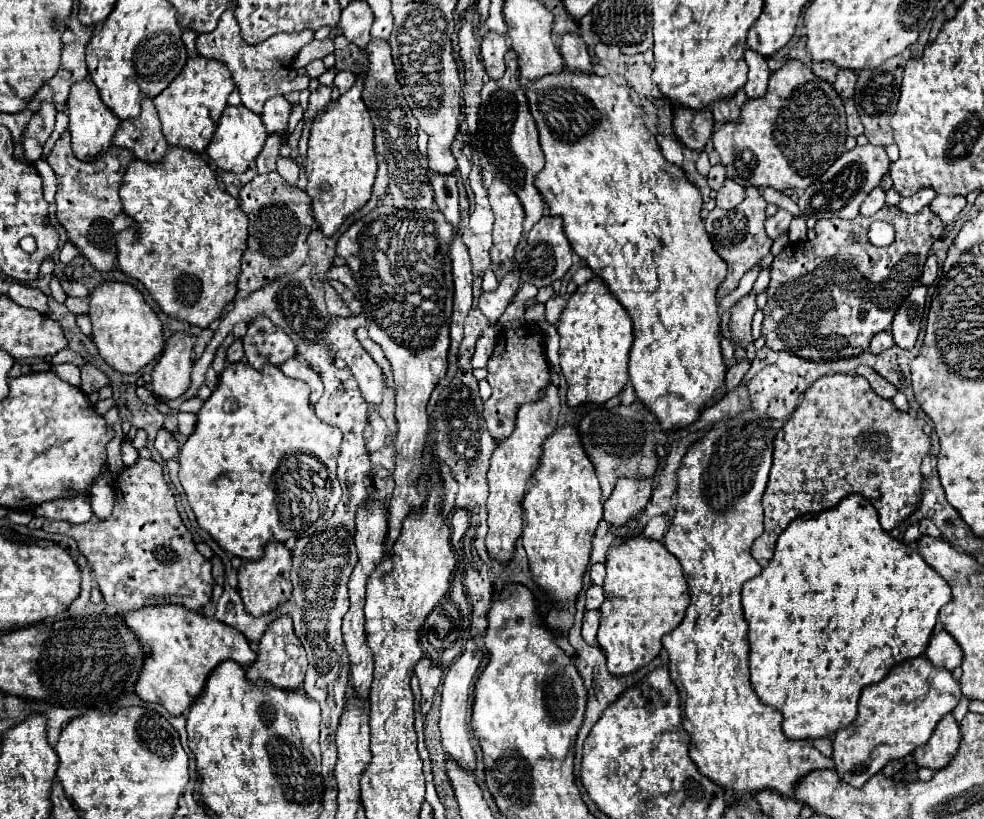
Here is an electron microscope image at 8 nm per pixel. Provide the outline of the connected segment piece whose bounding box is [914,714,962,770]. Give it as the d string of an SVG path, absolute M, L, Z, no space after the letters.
M948 714L938 722L934 736L924 746L914 750L914 760L918 766L926 766L932 770L946 768L960 750L960 744L962 744L960 726L954 720L954 716Z

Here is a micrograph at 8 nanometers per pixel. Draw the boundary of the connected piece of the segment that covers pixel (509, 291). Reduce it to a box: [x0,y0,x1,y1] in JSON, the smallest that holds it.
[478,258,520,324]

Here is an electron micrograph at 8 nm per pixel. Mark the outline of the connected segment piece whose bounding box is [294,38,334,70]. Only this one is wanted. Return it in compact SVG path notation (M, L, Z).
M326 38L326 40L312 40L308 46L304 46L302 48L302 52L296 56L296 60L294 60L294 68L298 70L298 68L304 68L310 60L316 60L316 58L324 58L324 56L328 56L328 54L332 54L332 50L334 50L334 44L332 44L332 40L330 38Z

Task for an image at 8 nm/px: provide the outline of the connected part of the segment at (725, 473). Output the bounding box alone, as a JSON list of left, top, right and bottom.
[662,410,834,798]

